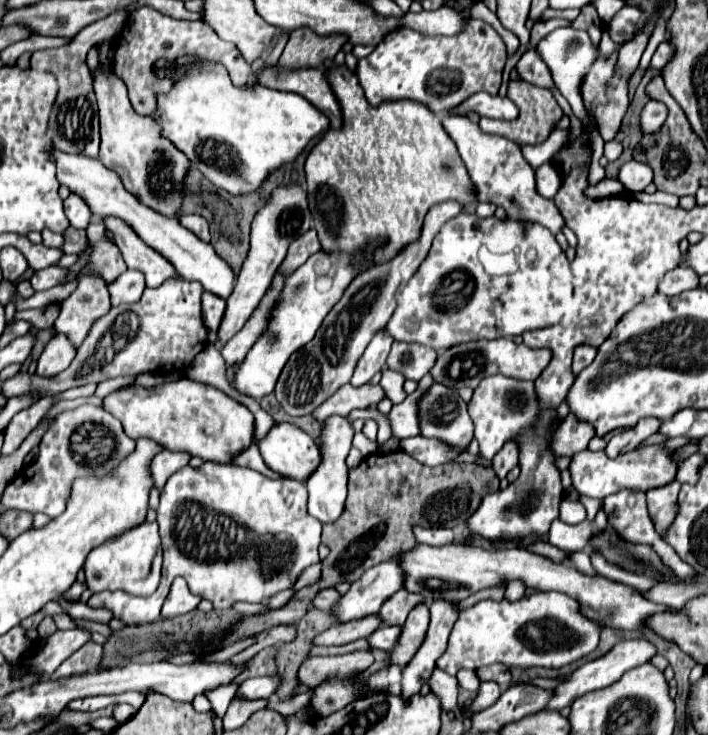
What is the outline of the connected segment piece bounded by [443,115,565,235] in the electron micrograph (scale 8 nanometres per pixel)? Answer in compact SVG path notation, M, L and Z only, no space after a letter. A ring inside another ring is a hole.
M443 117L443 127L449 133L449 137L455 141L457 151L471 175L471 181L477 187L477 199L495 203L497 207L503 207L507 213L507 219L513 219L517 223L539 223L547 227L553 235L563 231L565 219L557 211L555 203L551 199L545 199L535 189L535 169L525 161L521 155L521 149L515 143L509 143L509 139L501 139L499 135L489 135L479 129L479 125L471 123L467 117Z

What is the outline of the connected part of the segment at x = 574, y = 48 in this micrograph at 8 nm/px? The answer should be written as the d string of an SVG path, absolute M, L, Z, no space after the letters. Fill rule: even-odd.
M571 27L555 29L543 41L539 41L537 53L547 63L549 71L553 75L553 81L555 81L559 93L569 101L569 105L573 109L573 115L581 121L586 121L587 111L585 111L585 105L583 105L583 99L581 99L581 93L579 93L579 85L581 85L581 79L585 77L585 73L589 71L591 63L595 61L595 53L597 53L597 49L593 47L589 35L585 35L585 31L575 31Z

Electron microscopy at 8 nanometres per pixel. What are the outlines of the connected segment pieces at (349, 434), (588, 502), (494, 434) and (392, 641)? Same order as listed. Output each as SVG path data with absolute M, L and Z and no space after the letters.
M333 415L329 419L325 419L325 427L323 427L323 437L321 437L321 453L323 453L323 461L317 467L317 471L307 479L307 489L309 489L309 515L317 517L323 523L335 523L341 517L341 511L345 507L345 499L347 499L347 453L351 449L351 441L353 441L353 427L351 421L347 417L339 417Z
M581 497L581 503L583 503L583 505L585 505L585 509L587 509L587 521L589 521L589 523L593 523L593 521L595 521L595 513L597 513L597 509L601 507L601 499Z
M493 375L485 377L475 389L469 401L469 415L475 423L475 439L479 441L481 455L485 459L492 460L503 447L503 443L511 437L517 437L521 441L521 477L515 483L511 483L507 491L487 495L481 501L481 507L467 519L469 531L491 539L547 533L551 521L559 515L559 501L563 499L563 487L559 471L555 467L555 455L547 449L551 433L557 427L549 427L555 411L539 411L533 383L517 381L505 375Z
M397 625L381 627L369 637L369 643L371 643L371 647L377 647L381 651L391 651L397 645L399 635L401 635L401 627L397 627Z

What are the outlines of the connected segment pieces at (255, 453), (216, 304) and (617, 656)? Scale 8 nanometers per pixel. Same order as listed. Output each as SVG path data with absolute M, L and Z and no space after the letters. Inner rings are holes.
M255 445L249 447L247 451L243 451L241 455L237 455L237 457L233 459L233 463L237 463L237 465L245 465L245 467L251 467L251 469L255 469L255 471L267 475L267 477L279 477L279 475L273 473L269 467L265 467L265 461L261 461L261 453L259 453L259 449L257 449Z
M203 293L203 317L205 317L205 325L209 329L209 343L215 343L217 337L215 337L215 331L221 323L221 317L223 317L223 311L225 311L225 299L213 295L213 293Z
M629 639L629 641L617 643L607 655L603 655L603 657L599 657L595 661L583 663L579 669L573 671L573 675L567 681L563 681L561 685L557 685L553 689L553 699L549 699L549 703L547 703L545 709L547 711L561 711L563 707L571 707L575 703L575 699L579 699L581 695L585 695L589 691L597 691L597 689L609 687L611 683L615 683L629 669L647 663L655 653L657 653L657 649L649 641L645 641L645 639Z

